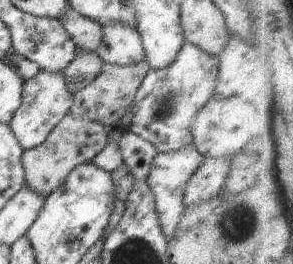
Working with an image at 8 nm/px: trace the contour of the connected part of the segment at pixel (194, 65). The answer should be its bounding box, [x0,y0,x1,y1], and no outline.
[117,41,219,153]

